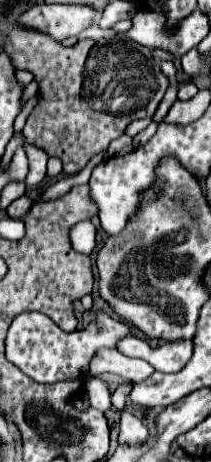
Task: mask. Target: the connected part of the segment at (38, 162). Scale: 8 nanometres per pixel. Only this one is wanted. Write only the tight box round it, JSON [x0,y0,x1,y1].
[25,144,49,180]

